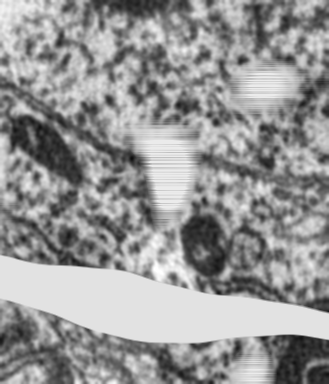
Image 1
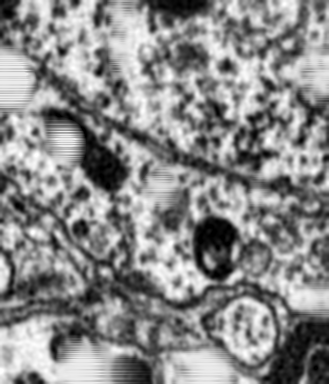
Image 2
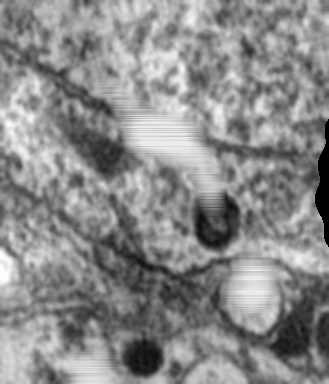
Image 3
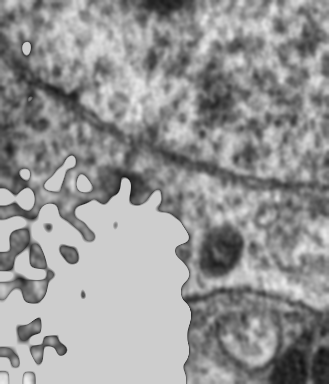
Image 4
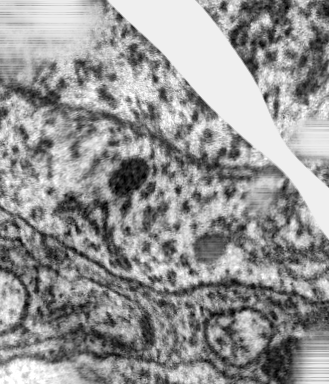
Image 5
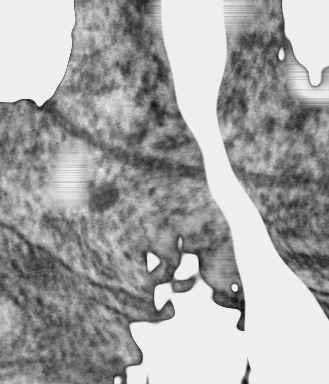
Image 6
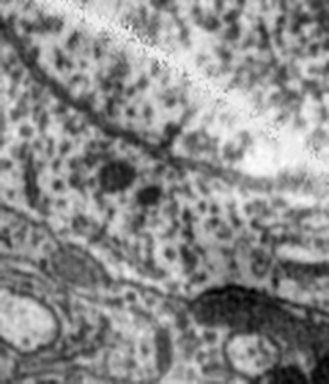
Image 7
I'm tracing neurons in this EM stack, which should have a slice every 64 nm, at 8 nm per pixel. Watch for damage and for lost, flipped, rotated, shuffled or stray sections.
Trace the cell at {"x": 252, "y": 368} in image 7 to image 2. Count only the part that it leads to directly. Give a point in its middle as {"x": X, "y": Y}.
{"x": 246, "y": 326}

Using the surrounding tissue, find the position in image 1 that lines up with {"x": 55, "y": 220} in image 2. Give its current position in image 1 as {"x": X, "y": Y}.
{"x": 42, "y": 238}

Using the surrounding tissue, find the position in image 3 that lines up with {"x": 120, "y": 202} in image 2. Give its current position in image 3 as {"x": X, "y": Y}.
{"x": 115, "y": 183}

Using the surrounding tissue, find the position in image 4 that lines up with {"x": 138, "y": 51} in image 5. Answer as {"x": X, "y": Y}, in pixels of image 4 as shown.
{"x": 156, "y": 54}

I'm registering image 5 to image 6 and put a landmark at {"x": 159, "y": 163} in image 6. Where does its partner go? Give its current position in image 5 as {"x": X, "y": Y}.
{"x": 174, "y": 148}

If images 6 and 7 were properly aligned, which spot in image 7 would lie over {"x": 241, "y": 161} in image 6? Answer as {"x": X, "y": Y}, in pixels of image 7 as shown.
{"x": 238, "y": 167}

